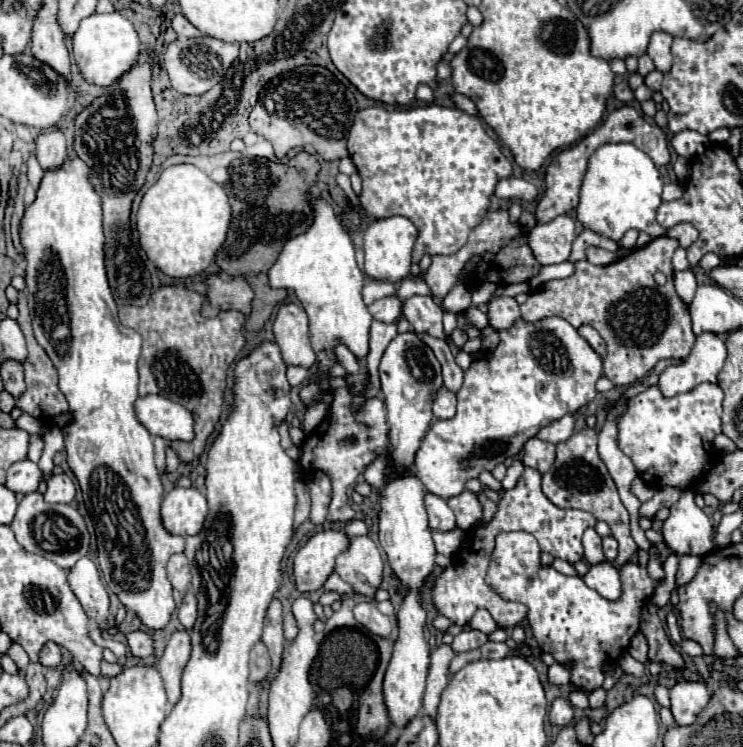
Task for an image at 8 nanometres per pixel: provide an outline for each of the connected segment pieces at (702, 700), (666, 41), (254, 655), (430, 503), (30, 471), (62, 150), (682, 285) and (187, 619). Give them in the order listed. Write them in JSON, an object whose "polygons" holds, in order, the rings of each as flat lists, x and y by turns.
{"polygons":[[[677,682,671,688,671,712,679,726,693,724,697,714,707,706,711,694,701,682]],[[655,32,651,36,651,42,649,42,649,50,647,54,653,58,655,66,659,72,669,72,671,70,671,64,673,64,673,56,671,56,671,42,673,42,673,36,665,34,665,32]],[[257,642,251,650,251,660,249,660,249,680,259,682,271,672,271,658,267,652,267,646,263,642]],[[427,492,425,494,425,510,427,510,427,516,429,516,431,528,441,530,441,532,455,528,455,514,443,498,437,498,435,494]],[[21,460,9,468,5,486,9,490,13,490,15,494,29,494,29,492,37,490,39,482,41,482,39,466,31,460]],[[53,126,47,132,41,132,35,138,35,144,37,144,37,160,43,170,61,166,65,162,67,142,65,142,65,136,59,130,59,126]],[[691,270,675,272,675,290,683,298,683,302,689,304,693,300,693,294,697,290,697,282,695,282,695,276]],[[185,592,183,596,183,604,179,606,179,622,183,624,183,628,191,630,193,624,195,624,195,618,197,618,197,598,193,592]]]}

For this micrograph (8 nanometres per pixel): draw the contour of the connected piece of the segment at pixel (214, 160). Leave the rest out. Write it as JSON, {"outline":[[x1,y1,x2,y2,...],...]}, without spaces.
{"outline":[[173,154,172,165,163,170,159,180,145,192,139,204,139,246,167,276,187,278,203,272,225,242,231,222,231,206,224,189,229,179,229,166,221,162,219,155]]}

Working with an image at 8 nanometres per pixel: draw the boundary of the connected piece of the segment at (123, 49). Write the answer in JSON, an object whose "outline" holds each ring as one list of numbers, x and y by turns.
{"outline":[[117,12,111,14,91,14,85,18,77,32,73,34,73,58,85,82,97,86,111,86,119,76,123,76,135,62,141,50,141,40,127,18]]}

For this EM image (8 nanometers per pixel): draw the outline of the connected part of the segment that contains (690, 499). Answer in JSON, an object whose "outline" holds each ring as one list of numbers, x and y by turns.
{"outline":[[685,490,679,502,671,506,671,514,663,522,661,534,665,544,677,556,705,556,715,548,711,520,695,504,695,494,691,490]]}

